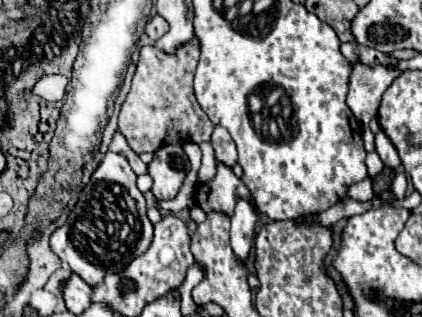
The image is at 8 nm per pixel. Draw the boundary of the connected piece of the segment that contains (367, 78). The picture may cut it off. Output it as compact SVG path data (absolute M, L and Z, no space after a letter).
M360 60L352 64L346 104L360 124L366 150L375 150L375 135L369 127L370 120L376 116L376 108L380 106L382 94L392 86L392 82L400 74L402 74L400 68L366 66Z

